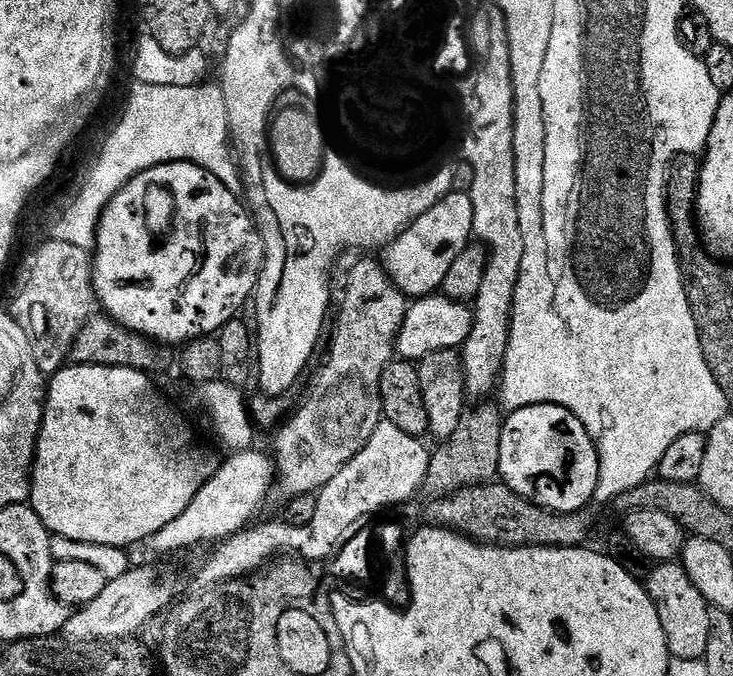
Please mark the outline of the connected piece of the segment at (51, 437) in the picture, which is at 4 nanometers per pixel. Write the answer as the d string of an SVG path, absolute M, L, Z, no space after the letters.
M72 364L65 366L58 372L51 373L50 379L46 384L46 399L44 402L44 417L42 418L42 426L38 434L38 442L36 443L36 457L32 463L32 495L30 503L32 509L38 514L38 518L42 518L42 522L47 526L49 533L52 536L61 536L62 538L70 538L74 542L90 542L98 546L114 546L115 548L122 548L125 550L131 549L131 544L140 544L151 541L154 534L158 534L158 530L162 530L162 526L166 526L166 522L174 522L174 518L178 518L178 514L182 514L182 510L186 510L186 506L190 506L190 502L194 502L194 498L198 494L198 490L202 490L202 486L206 486L212 478L214 478L217 470L220 468L222 460L221 457L216 457L214 453L208 448L203 448L202 445L196 441L196 436L192 433L190 425L184 421L184 416L178 409L172 408L172 404L163 396L162 393L156 389L156 384L151 375L146 372L139 372L133 368L107 368L106 366L86 366L85 364Z

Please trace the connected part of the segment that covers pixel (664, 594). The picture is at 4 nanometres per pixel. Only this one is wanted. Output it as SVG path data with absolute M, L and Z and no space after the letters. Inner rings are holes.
M657 563L646 577L646 587L654 602L654 610L658 610L658 622L662 622L662 630L666 630L669 657L673 660L703 660L710 642L710 606L706 598L698 594L698 586L690 582L690 574L686 574L683 563Z

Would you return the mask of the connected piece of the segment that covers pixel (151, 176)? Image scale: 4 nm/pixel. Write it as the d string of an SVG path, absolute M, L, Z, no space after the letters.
M159 164L122 186L118 194L106 206L100 215L100 225L96 228L96 247L92 261L92 284L96 287L96 299L99 307L113 320L122 326L136 332L161 346L183 346L197 336L210 336L219 333L224 325L237 319L240 307L253 299L256 283L260 280L260 271L264 265L264 243L260 231L256 229L256 222L252 219L249 209L242 203L241 197L230 194L214 174L196 164Z

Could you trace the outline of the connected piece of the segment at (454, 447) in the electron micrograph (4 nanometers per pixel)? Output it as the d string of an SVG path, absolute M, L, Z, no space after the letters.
M484 402L473 410L465 411L462 422L458 426L458 430L454 430L454 434L439 445L440 449L437 452L431 453L428 462L428 473L424 479L423 495L428 495L428 498L443 498L452 495L460 488L472 488L475 484L486 484L497 479L500 471L500 439L502 438L502 423L501 409L495 403Z

